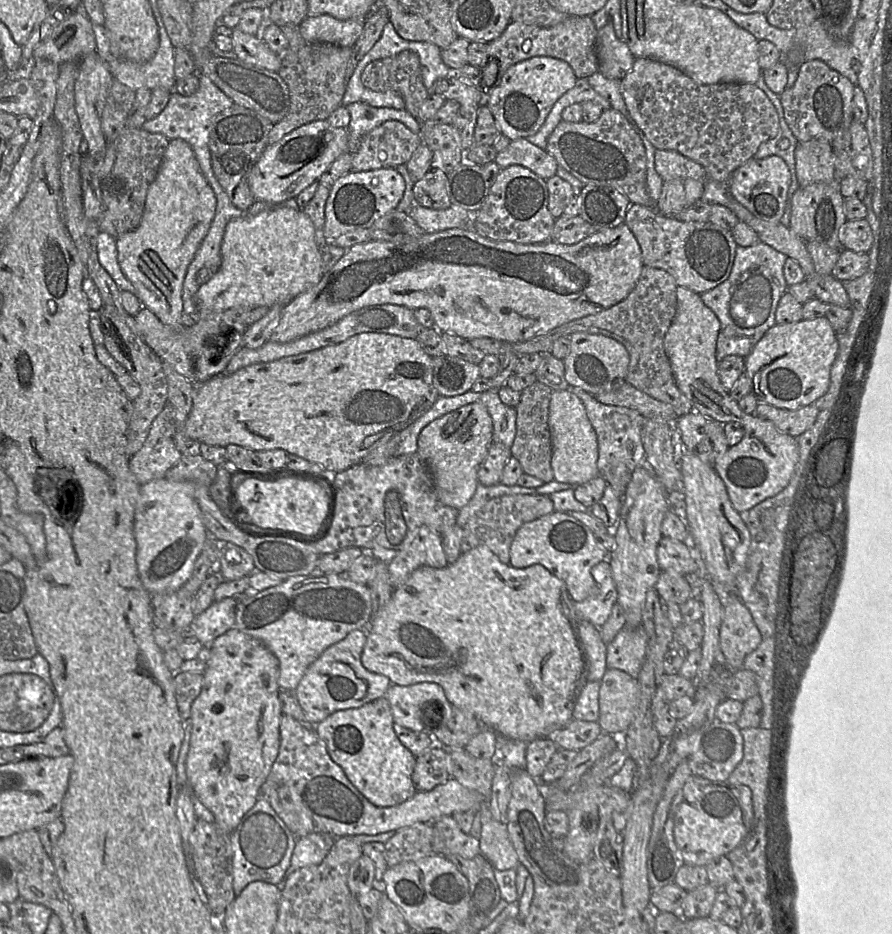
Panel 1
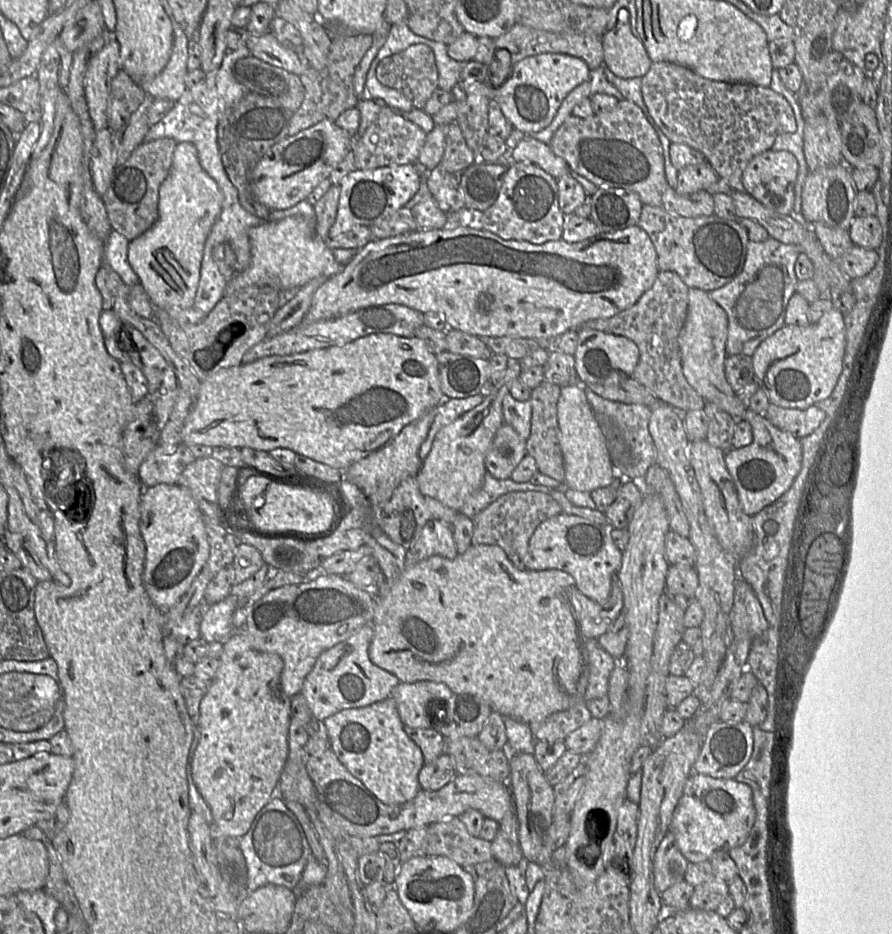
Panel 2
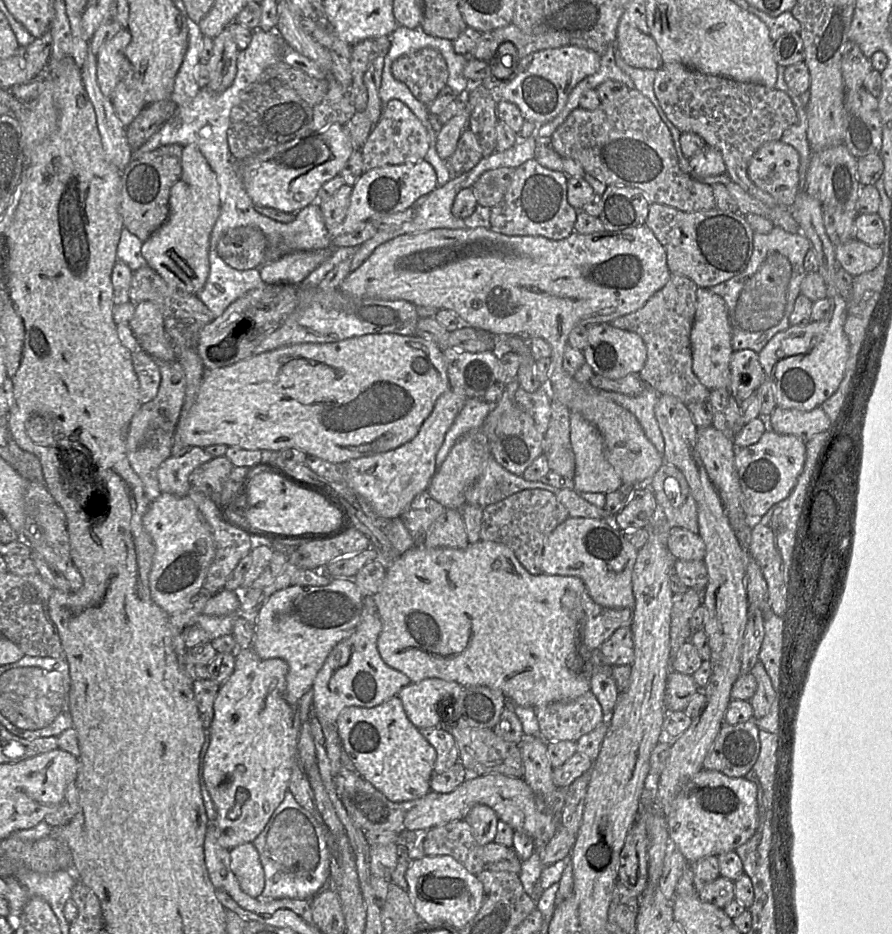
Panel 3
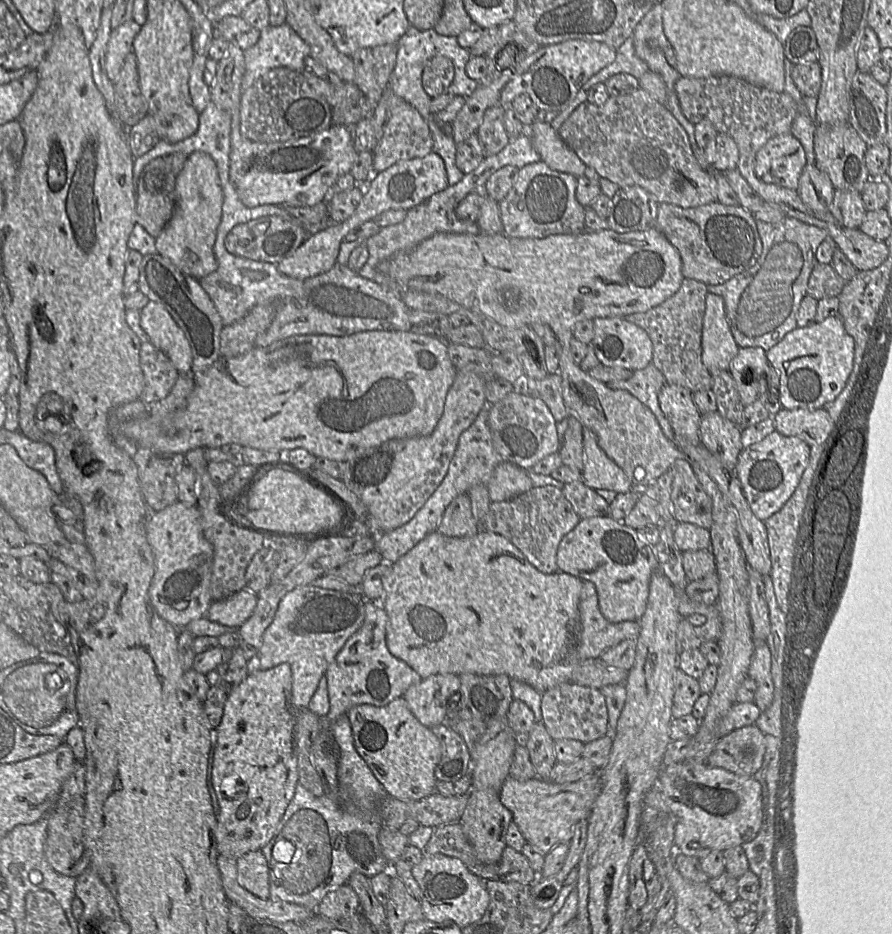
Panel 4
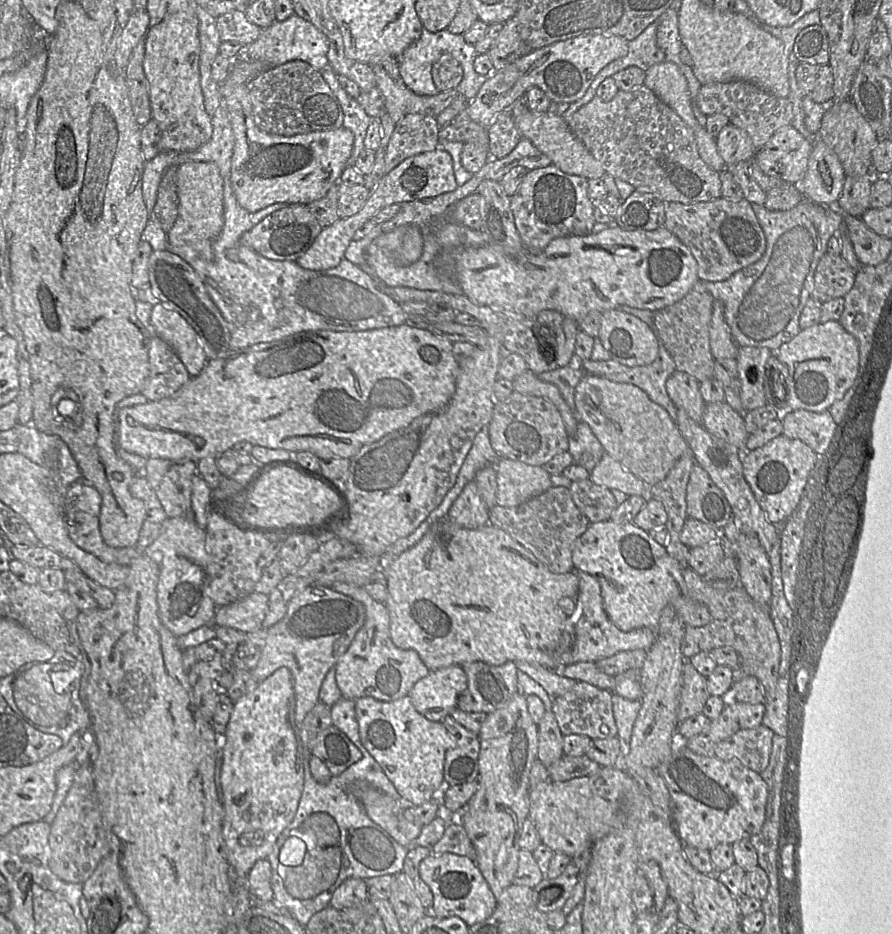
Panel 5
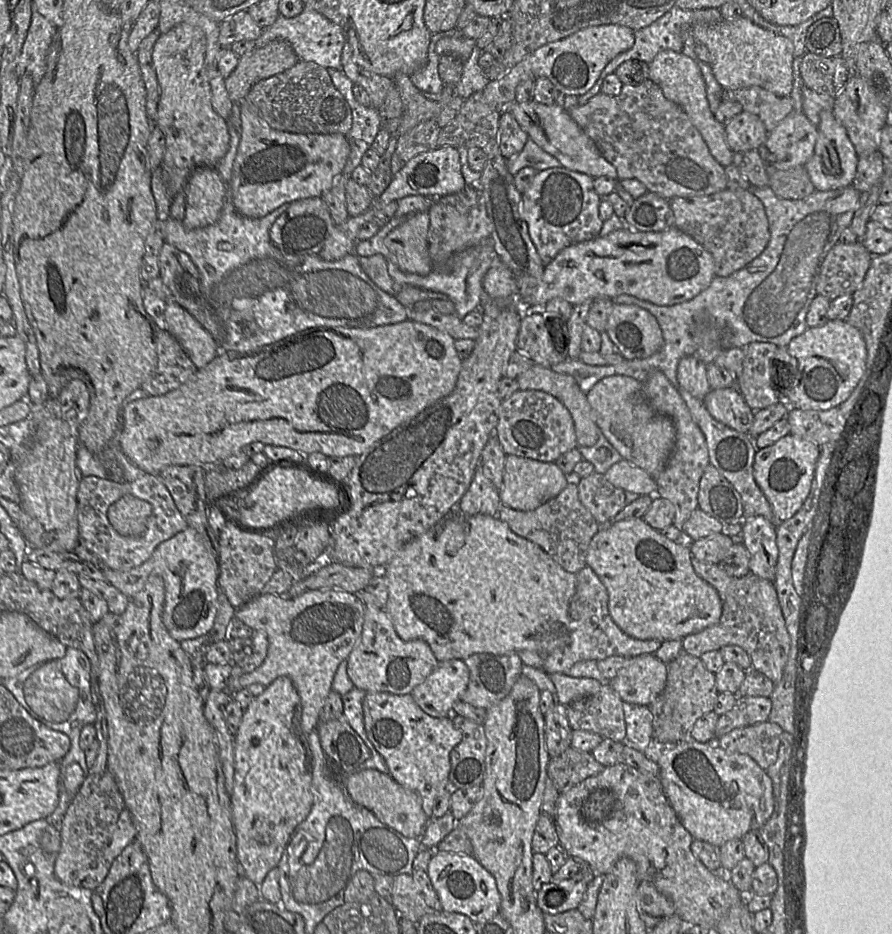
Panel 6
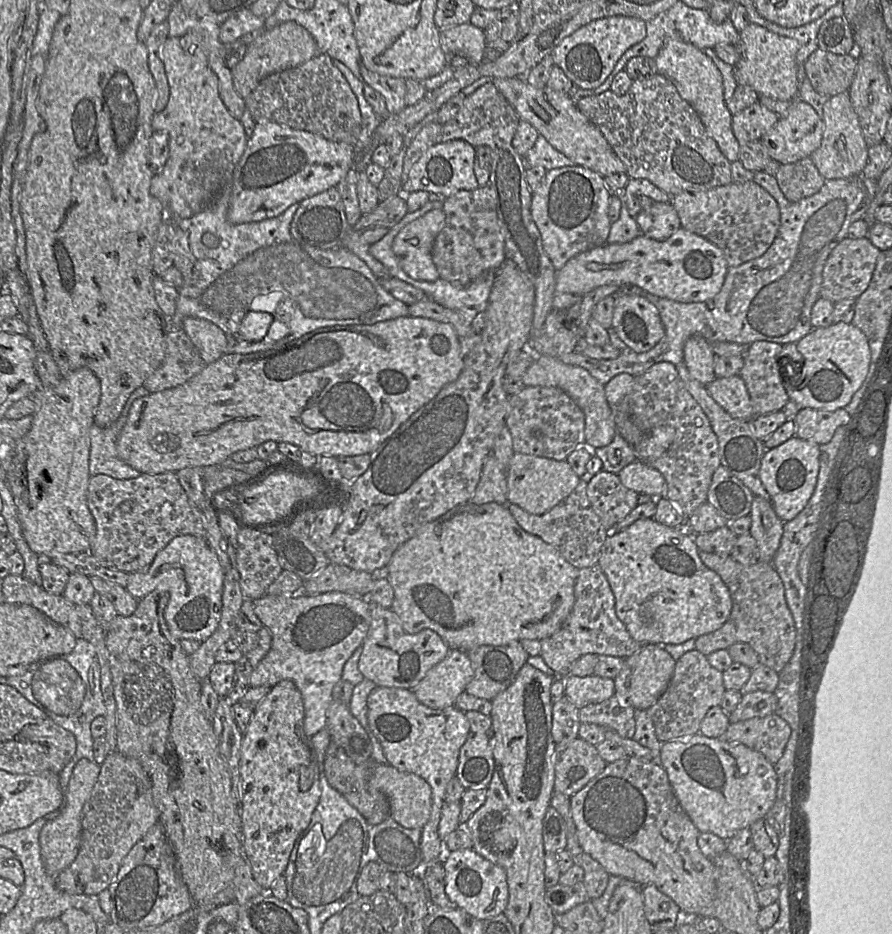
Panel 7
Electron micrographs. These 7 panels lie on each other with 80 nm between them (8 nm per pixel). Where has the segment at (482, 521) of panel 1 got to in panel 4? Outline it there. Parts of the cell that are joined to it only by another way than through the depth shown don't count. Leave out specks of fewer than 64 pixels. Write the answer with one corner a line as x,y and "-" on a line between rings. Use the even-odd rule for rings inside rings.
554,486
533,487
510,500
491,502
484,530
508,539
540,572
555,574
558,572
556,556
559,544
580,521
562,489

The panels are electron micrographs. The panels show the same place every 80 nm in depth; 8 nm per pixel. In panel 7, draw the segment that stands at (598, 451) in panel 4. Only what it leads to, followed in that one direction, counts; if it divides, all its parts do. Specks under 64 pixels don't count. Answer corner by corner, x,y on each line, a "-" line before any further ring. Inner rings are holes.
636,460
617,474
621,483
628,489
651,497
666,497
667,483
664,476
643,461

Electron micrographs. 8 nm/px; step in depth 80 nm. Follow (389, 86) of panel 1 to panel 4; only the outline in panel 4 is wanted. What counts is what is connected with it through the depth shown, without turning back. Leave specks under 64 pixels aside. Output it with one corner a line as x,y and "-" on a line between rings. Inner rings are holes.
443,55
434,56
423,69
423,89
433,99
451,86
454,75
454,64
450,58

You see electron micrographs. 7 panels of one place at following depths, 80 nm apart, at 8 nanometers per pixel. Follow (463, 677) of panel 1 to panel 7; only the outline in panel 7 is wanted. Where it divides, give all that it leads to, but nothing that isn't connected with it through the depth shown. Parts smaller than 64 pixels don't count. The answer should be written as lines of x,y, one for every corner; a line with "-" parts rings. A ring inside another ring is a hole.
467,502
444,516
423,526
411,539
402,544
387,564
387,580
394,590
391,610
396,613
408,634
430,629
436,632
451,649
465,652
482,645
502,646
512,641
543,640
558,631
568,618
575,600
575,584
579,570
569,564
558,550
541,538
527,533
516,522
506,504
487,503
476,505

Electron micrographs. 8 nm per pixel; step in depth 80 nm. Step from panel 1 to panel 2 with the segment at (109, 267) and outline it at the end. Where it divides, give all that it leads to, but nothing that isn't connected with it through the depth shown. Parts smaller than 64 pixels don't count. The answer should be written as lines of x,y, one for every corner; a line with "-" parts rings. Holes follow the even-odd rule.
112,230
106,240
104,251
105,263
119,275
128,288
139,283
127,258
129,242
126,237

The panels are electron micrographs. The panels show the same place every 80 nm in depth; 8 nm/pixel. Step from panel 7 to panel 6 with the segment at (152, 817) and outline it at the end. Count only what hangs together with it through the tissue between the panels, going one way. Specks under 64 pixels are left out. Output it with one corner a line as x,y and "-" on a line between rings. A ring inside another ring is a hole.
105,770
88,775
71,799
59,825
61,848
54,862
58,880
94,890
104,881
116,857
137,835
137,828
113,775

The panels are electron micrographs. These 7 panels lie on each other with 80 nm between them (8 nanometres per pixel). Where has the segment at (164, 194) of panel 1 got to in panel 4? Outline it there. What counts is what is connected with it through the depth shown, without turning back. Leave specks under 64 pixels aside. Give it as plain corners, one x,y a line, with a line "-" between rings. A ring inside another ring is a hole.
201,151
189,154
177,176
175,186
174,213
155,239
156,252
176,265
182,272
200,280
217,269
217,261
213,246
216,239
217,228
222,218
223,191
219,179
218,168
213,158

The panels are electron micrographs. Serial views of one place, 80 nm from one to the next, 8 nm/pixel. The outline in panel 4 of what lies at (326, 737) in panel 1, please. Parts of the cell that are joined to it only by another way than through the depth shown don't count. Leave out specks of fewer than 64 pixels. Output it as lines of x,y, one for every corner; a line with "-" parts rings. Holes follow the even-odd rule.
404,697
381,707
356,705
346,714
356,751
389,796
399,800
421,800
436,792
435,768
442,756
441,743
431,728
418,721

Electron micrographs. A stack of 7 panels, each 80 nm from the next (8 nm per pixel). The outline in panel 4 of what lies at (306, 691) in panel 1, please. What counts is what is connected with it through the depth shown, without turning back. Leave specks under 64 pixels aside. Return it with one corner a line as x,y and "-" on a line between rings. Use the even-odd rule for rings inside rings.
366,599
365,618
364,618
362,626
347,640
344,647
336,656
334,662
328,667
328,669
325,672
325,677
327,679
329,701
330,701
330,710
328,714
326,715
326,718
331,723
331,726
333,722
335,722
341,715
346,714
348,710
351,709
353,706
360,705
360,704
369,704
369,705
378,706
378,707
386,706
393,700
399,697
403,697
404,693
410,686
415,685
421,682
422,680
421,676
413,668
411,668
406,662
394,657
389,652
386,645
386,625
388,621
388,616
384,607
377,602
379,601
371,601
371,600

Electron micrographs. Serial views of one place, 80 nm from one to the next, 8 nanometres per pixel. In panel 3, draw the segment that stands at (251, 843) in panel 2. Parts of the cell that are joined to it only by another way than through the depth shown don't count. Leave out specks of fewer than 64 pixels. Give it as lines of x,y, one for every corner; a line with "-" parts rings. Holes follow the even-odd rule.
287,792
284,800
252,843
257,849
265,874
265,888
260,899
298,899
311,901
319,893
331,888
332,851
328,845
328,830
314,815
303,808
294,796

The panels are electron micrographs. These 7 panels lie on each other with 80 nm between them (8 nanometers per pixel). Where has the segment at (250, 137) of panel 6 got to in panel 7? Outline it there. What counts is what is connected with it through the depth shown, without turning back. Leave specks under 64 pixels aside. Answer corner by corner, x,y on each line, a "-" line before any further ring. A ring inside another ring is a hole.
256,123
235,167
227,218
232,224
277,217
287,208
336,187
355,165
354,146
276,123

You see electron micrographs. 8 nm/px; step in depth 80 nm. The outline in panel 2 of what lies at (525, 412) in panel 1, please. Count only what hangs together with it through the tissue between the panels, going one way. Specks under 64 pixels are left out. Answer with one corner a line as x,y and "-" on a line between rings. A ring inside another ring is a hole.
543,380
537,387
531,390
529,398
532,407
531,428
530,434
525,441
525,447
527,455
535,459
539,473
564,483
565,467
559,442
557,416
557,403
562,388

